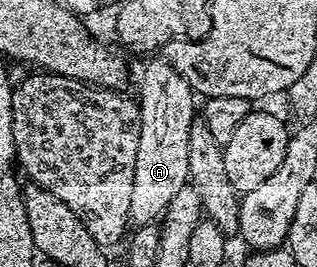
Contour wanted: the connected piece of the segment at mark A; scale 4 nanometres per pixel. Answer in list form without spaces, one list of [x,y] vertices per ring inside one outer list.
[[[153,57],[142,72],[142,93],[136,99],[142,109],[140,114],[140,146],[136,150],[136,178],[132,178],[132,214],[130,222],[134,228],[142,228],[145,224],[153,224],[165,213],[166,207],[176,198],[176,194],[187,187],[190,179],[188,170],[188,134],[192,130],[192,122],[196,118],[196,94],[184,82],[165,57]]]

